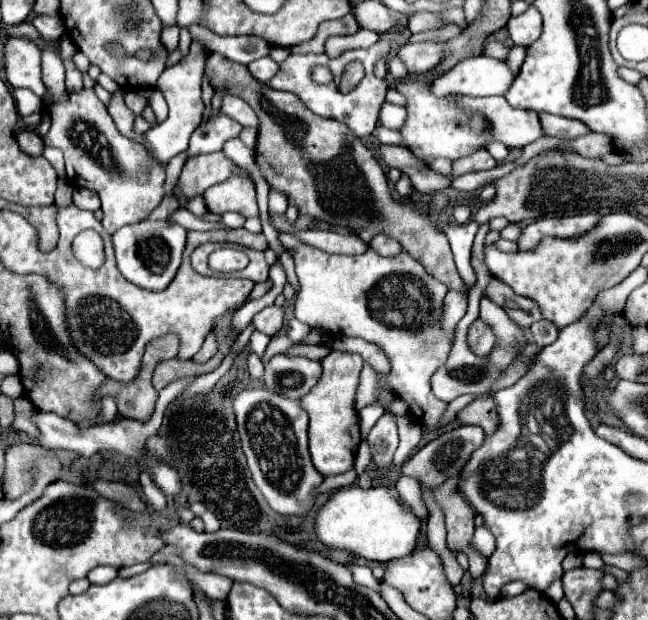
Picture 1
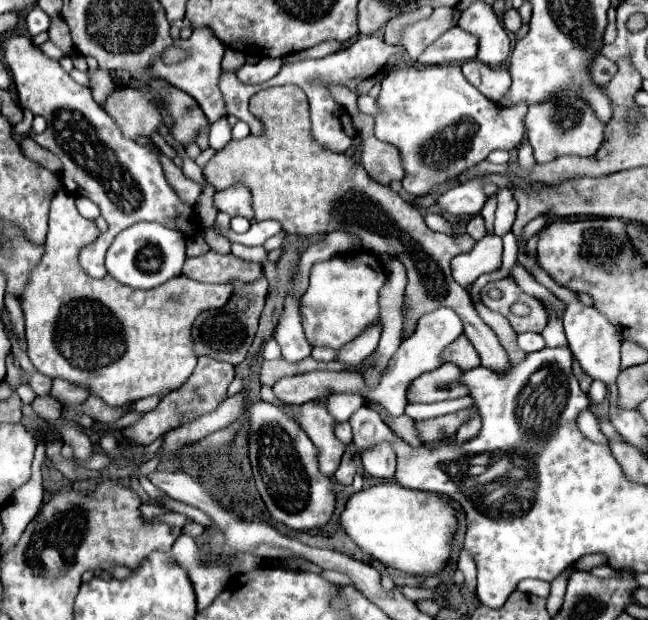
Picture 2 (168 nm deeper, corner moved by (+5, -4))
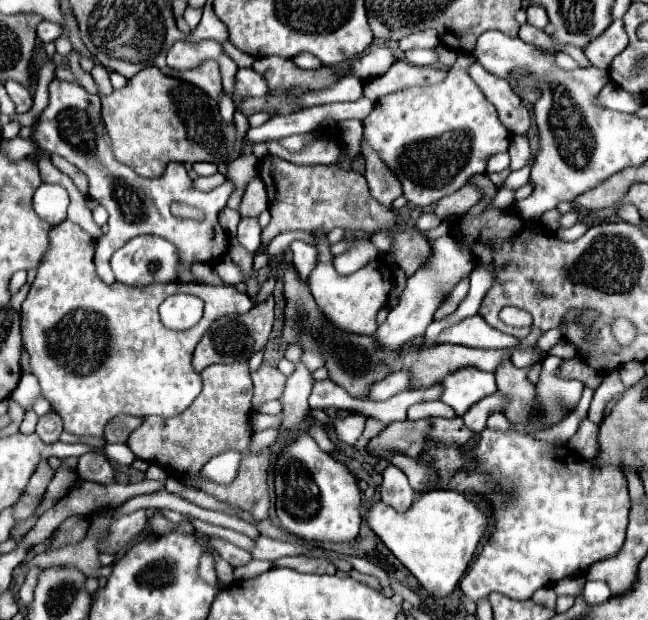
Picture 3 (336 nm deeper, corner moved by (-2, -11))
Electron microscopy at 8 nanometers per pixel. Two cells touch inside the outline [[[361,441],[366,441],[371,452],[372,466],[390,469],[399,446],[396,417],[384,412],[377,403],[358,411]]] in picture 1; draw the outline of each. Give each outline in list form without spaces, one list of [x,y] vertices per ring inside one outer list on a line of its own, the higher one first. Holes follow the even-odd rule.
[[[377,403],[369,404],[362,410],[358,411],[358,423],[361,432],[361,441],[366,441],[370,429],[376,425],[379,419],[383,416],[383,409]]]
[[[384,412],[381,419],[370,429],[366,442],[371,452],[372,466],[392,468],[394,453],[399,446],[395,415]]]

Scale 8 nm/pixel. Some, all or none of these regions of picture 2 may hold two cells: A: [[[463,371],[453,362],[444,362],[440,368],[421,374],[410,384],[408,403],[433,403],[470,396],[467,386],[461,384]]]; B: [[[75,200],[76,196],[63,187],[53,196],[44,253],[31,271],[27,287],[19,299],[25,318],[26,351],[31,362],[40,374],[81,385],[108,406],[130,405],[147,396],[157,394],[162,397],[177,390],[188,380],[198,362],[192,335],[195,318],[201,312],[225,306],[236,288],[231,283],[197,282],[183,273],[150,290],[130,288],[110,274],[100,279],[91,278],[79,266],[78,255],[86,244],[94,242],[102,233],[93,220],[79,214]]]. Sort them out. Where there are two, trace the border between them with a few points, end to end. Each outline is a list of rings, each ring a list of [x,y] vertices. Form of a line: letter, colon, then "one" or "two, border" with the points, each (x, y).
A: one
B: one

